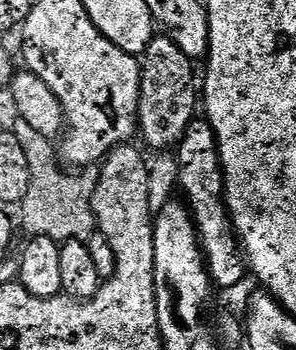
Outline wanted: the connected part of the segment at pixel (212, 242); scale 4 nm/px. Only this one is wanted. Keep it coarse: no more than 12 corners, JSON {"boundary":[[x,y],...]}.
{"boundary":[[195,117],[175,147],[179,190],[218,291],[247,278],[217,137]]}

